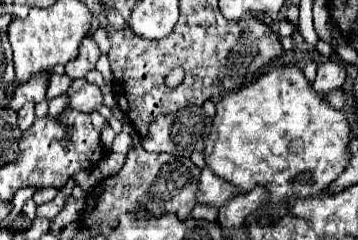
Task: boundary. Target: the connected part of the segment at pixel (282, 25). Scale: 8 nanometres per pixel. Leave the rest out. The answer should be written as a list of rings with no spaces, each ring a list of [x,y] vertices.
[[[281,19],[281,21],[271,21],[269,25],[271,25],[271,29],[275,29],[275,33],[277,33],[279,37],[291,37],[291,35],[295,33],[295,27],[293,27],[289,21],[285,21],[285,19]]]

